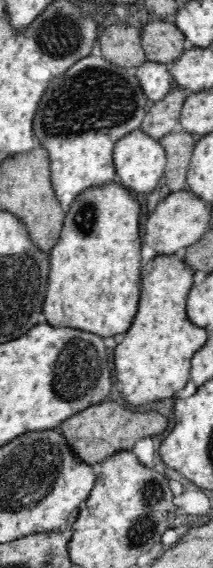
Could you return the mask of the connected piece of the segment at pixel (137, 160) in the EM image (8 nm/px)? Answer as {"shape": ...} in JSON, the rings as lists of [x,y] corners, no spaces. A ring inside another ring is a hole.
{"shape":[[[141,127],[129,131],[113,148],[116,174],[120,182],[136,194],[150,194],[162,178],[167,163],[163,146]]]}

